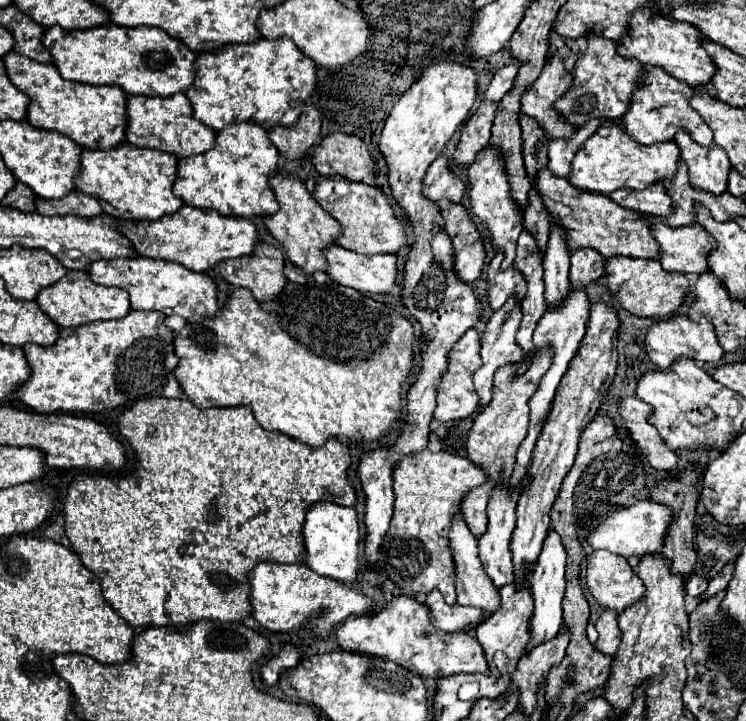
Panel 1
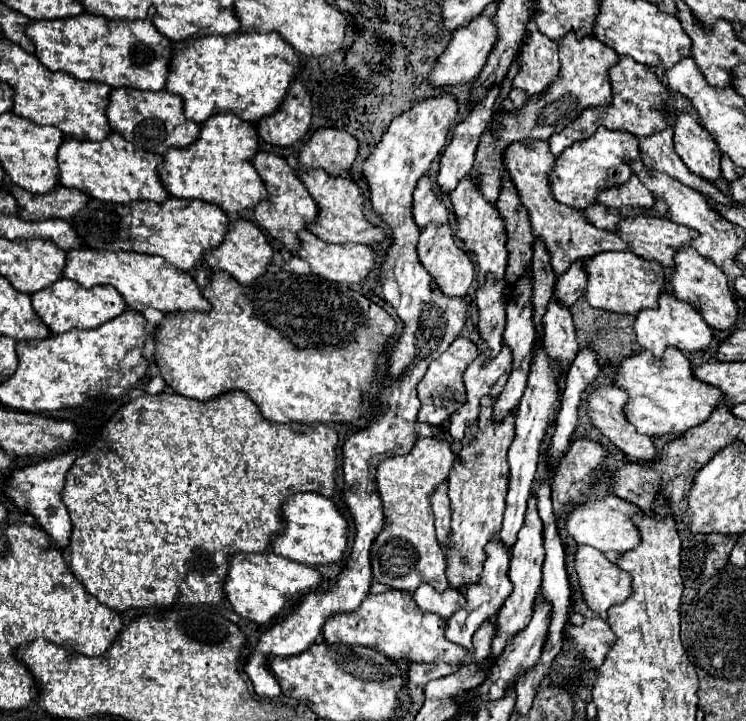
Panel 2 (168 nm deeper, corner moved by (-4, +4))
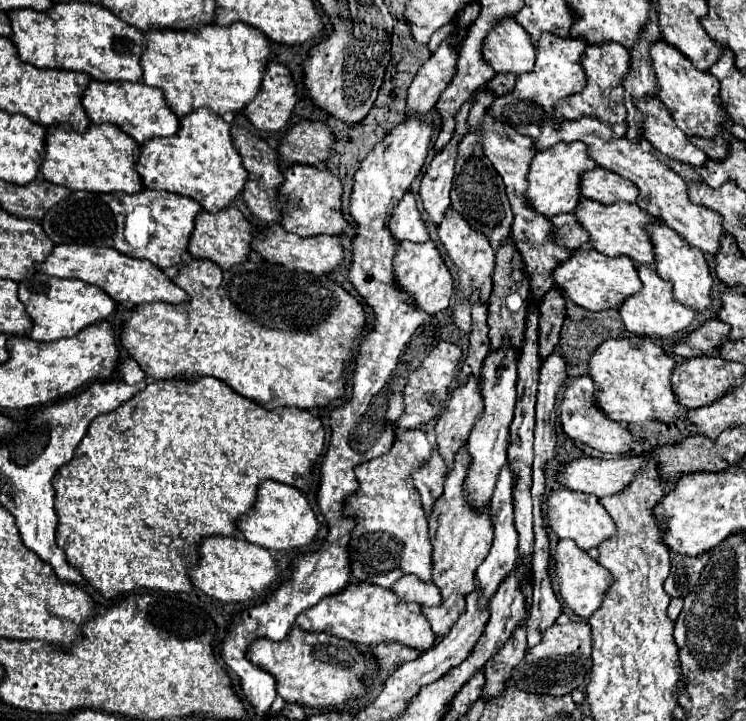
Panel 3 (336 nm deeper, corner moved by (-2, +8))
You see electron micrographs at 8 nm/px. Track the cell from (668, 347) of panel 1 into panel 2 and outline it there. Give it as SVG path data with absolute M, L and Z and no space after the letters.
M667 292L661 296L657 310L643 310L637 314L635 334L641 348L649 350L653 356L663 356L665 348L669 346L683 350L685 354L699 352L713 342L713 330L705 324L701 314L695 308L691 308L691 304L685 304L683 300L677 300L673 294Z

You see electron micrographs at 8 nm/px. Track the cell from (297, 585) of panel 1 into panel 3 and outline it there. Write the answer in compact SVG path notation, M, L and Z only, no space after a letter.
M209 536L199 544L199 564L189 568L189 578L195 588L221 602L249 602L265 594L279 580L277 564L269 550L263 550L237 536Z

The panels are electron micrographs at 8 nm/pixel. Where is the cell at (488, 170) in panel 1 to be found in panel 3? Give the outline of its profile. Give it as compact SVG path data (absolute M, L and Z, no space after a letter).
M447 210L443 222L439 224L439 240L447 250L447 256L451 258L455 272L457 272L457 292L455 298L457 300L469 300L469 296L479 290L479 300L487 302L489 294L491 294L491 274L495 268L495 252L489 246L487 238L479 232L475 232L467 220L463 220L457 212Z

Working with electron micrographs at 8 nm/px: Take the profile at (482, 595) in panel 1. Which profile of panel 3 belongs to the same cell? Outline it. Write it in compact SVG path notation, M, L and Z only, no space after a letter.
M437 446L433 448L431 458L427 460L427 464L423 464L421 468L417 468L413 472L413 482L415 482L415 488L421 494L425 514L431 514L431 508L433 508L435 500L443 494L445 472L447 472L447 466L445 466L445 460L441 458Z

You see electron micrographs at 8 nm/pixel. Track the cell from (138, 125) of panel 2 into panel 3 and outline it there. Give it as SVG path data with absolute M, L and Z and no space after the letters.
M91 80L81 100L89 120L93 124L117 124L137 144L155 136L173 136L179 130L179 118L165 104L163 92L141 82L99 82Z

